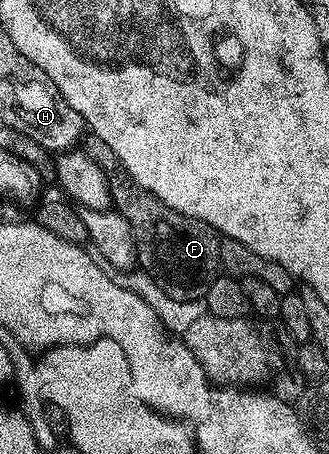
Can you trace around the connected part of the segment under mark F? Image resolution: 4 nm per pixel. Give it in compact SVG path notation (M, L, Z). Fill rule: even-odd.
M88 131L81 141L81 148L89 158L93 158L93 162L97 162L97 166L101 166L107 179L107 189L111 191L111 204L114 211L120 212L125 218L125 222L129 222L138 267L147 275L152 276L157 282L157 286L161 286L161 290L165 290L165 294L169 294L169 298L204 299L209 286L221 272L220 233L197 218L186 216L165 206L165 202L161 202L153 194L149 194L149 190L140 186L119 165L117 154L113 154L113 150L109 150L109 145L101 138L97 138L97 134Z

